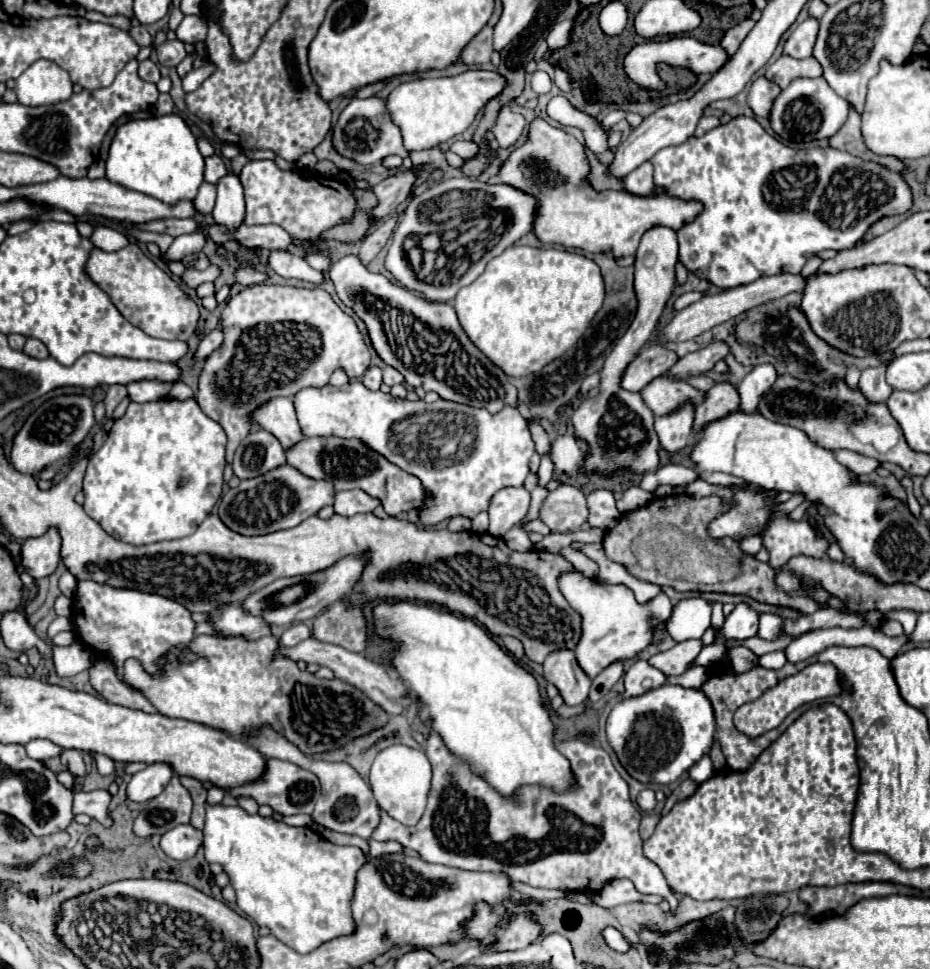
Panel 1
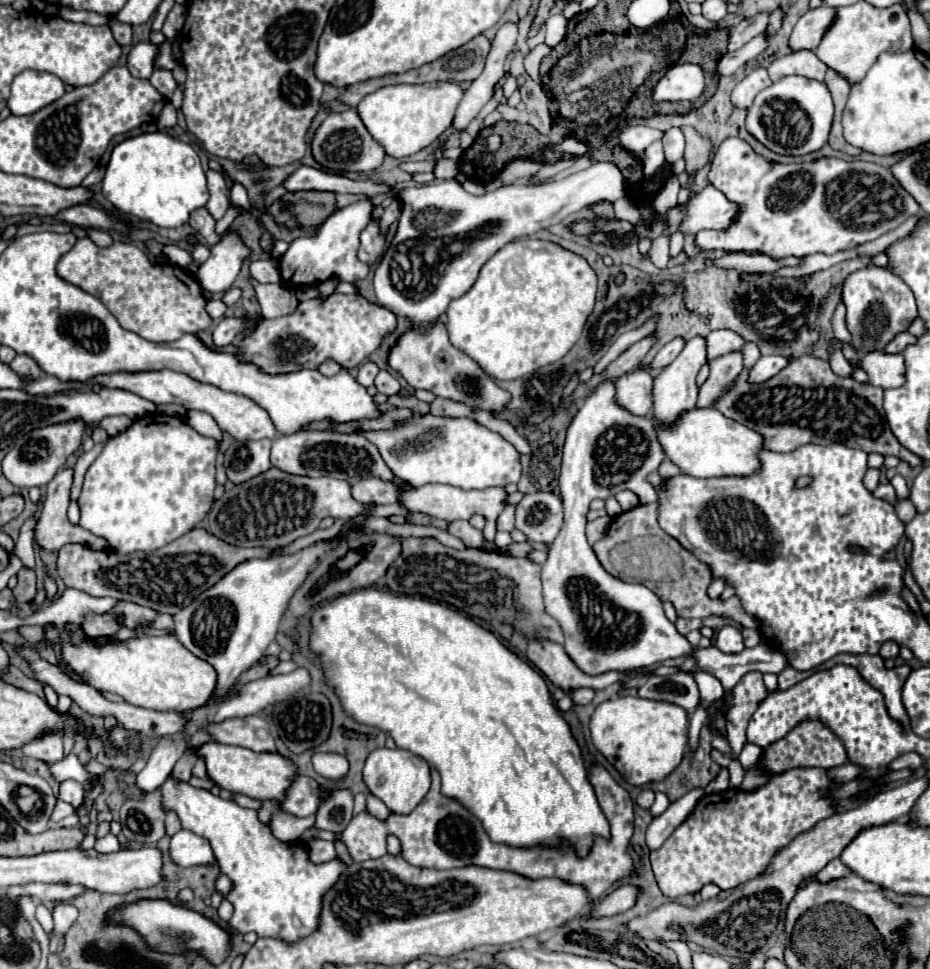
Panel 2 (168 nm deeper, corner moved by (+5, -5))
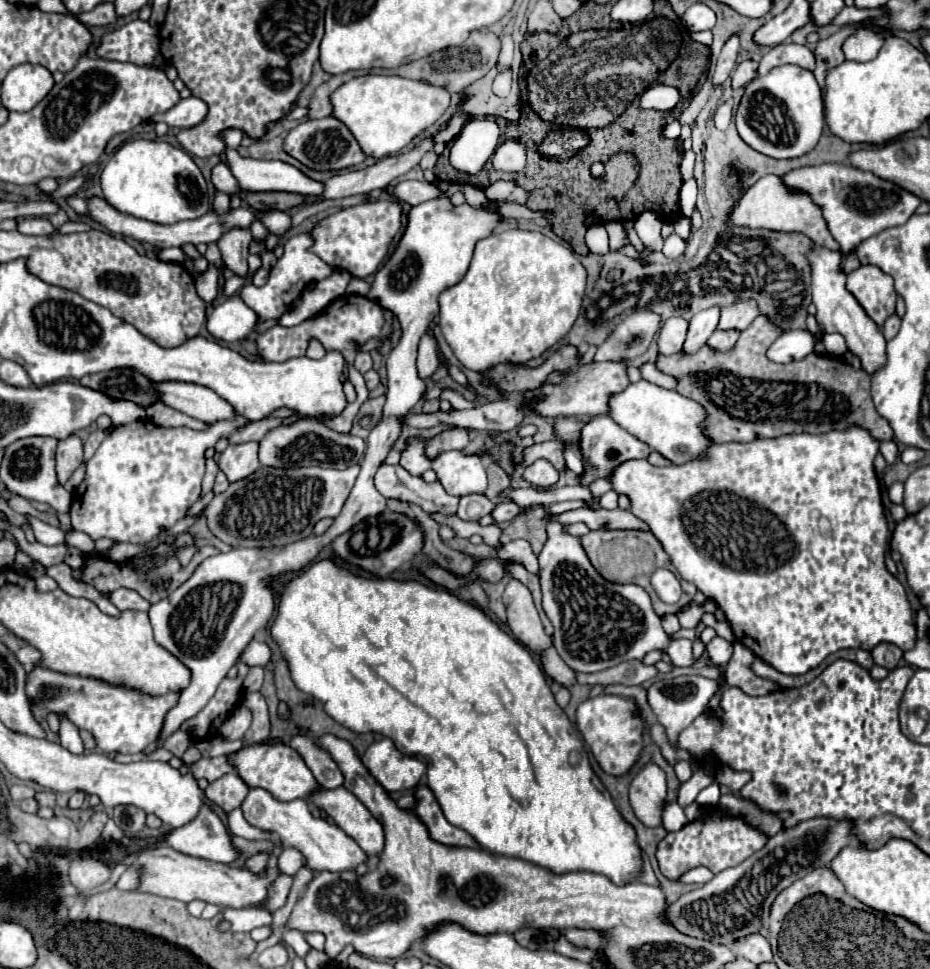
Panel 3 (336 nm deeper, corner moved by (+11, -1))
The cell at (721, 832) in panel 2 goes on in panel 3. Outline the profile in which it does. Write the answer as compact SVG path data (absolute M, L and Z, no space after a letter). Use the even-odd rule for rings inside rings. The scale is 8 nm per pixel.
M719 805L717 807L701 807L701 815L695 821L689 821L679 831L667 833L657 845L657 863L663 877L669 881L679 881L681 875L695 867L707 867L713 873L721 873L729 867L741 865L755 851L759 851L767 843L769 835L763 833L757 825L751 825L745 815L729 815Z

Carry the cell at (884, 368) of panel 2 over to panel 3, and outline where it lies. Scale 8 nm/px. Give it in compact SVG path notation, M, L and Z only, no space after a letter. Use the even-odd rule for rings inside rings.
M815 247L809 253L809 263L813 267L813 303L817 307L817 323L823 325L827 333L841 333L849 351L861 359L861 369L873 375L873 371L881 371L881 367L885 367L887 341L881 329L865 315L855 297L845 289L845 273L839 271L841 257L843 255L839 251L829 251L823 247Z

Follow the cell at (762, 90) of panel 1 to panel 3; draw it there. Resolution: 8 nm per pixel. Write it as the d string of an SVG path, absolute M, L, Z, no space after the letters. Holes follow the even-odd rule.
M743 61L743 63L739 63L737 69L735 69L735 73L733 73L733 89L745 87L755 77L757 77L757 63L755 61Z

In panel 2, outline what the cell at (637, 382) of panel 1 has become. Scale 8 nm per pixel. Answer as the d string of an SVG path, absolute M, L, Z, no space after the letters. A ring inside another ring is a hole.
M675 337L673 341L669 341L665 347L661 347L659 349L659 353L655 355L655 359L653 359L653 367L657 367L657 369L663 369L663 367L667 367L669 363L673 363L675 361L675 357L681 353L681 349L685 347L685 343L683 343L685 339L683 337Z

